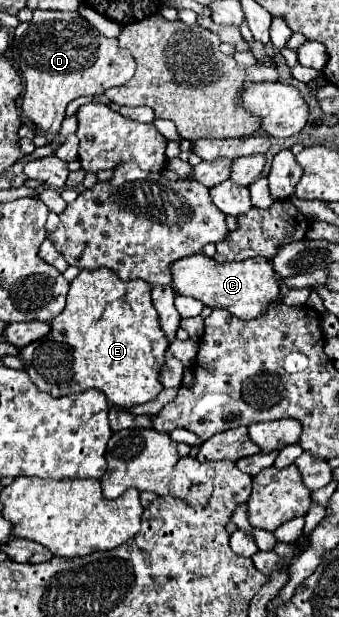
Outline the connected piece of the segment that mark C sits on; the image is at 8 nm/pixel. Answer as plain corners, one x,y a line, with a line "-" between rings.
198,253
194,257
184,257
174,263
174,281
178,295
190,295
200,299
208,307
228,309
234,317
250,321
266,313
270,303
280,303
280,287
274,277
274,267
264,257
252,257
238,263
216,263
214,259

